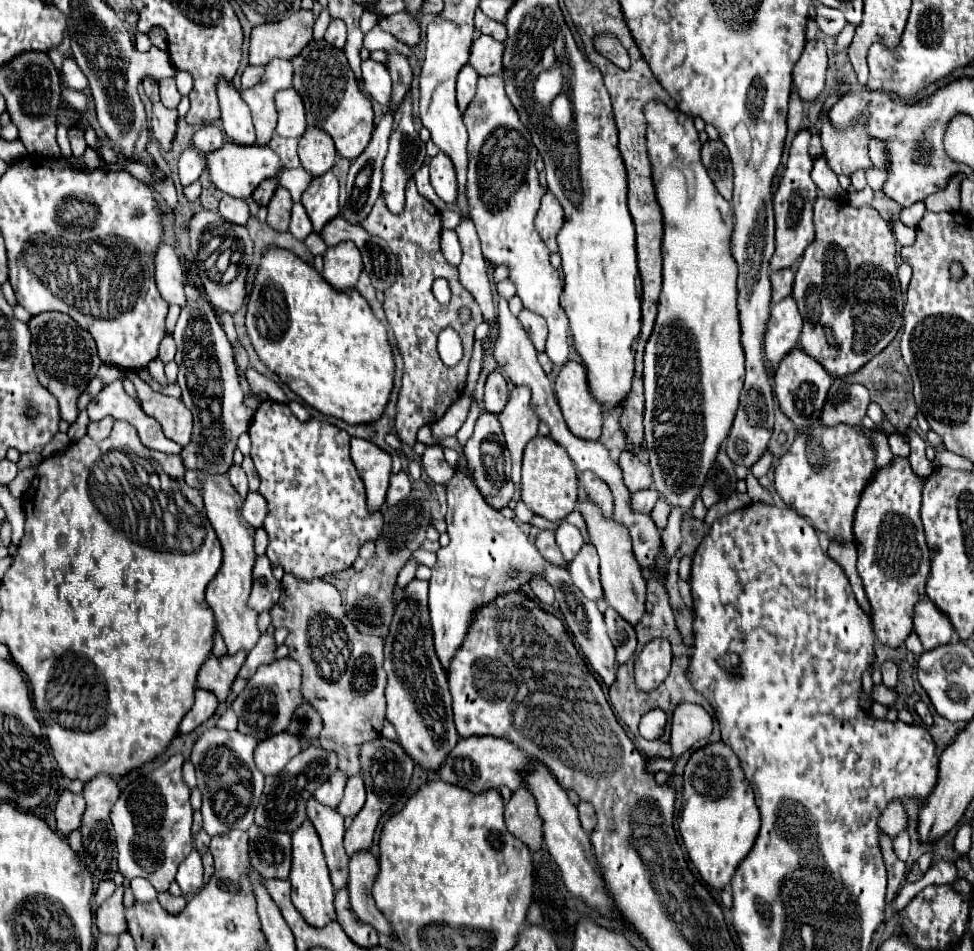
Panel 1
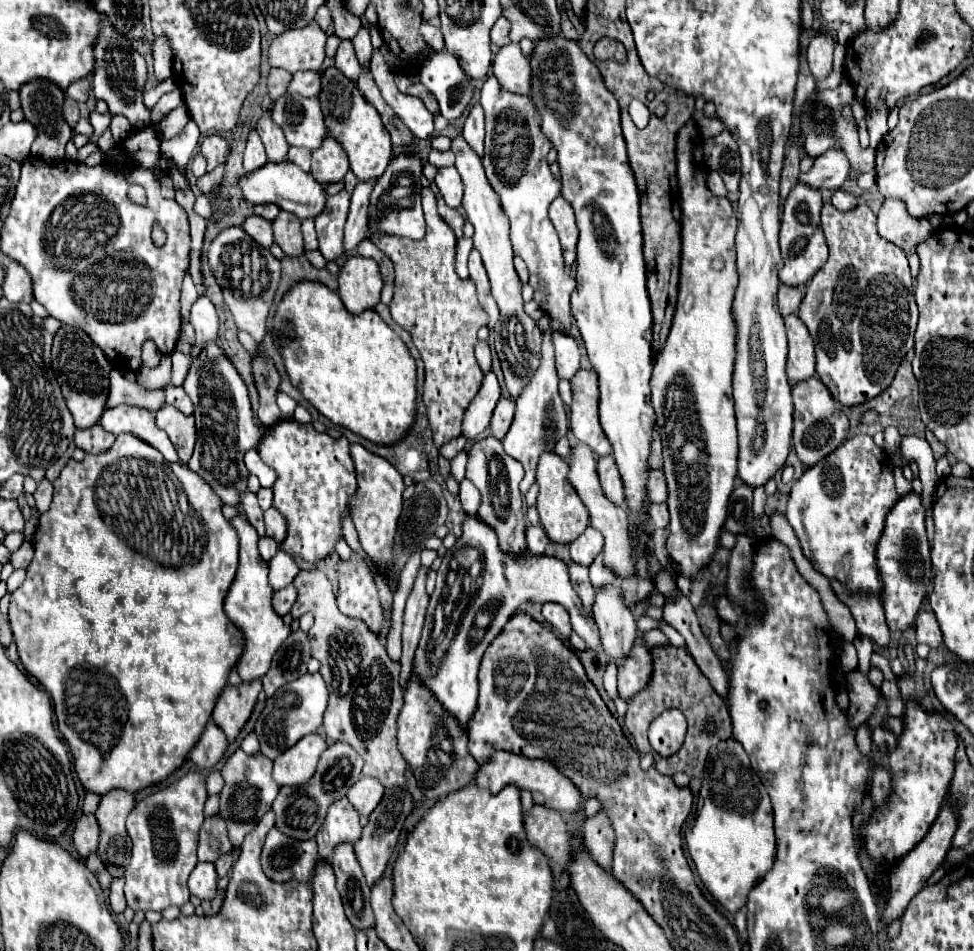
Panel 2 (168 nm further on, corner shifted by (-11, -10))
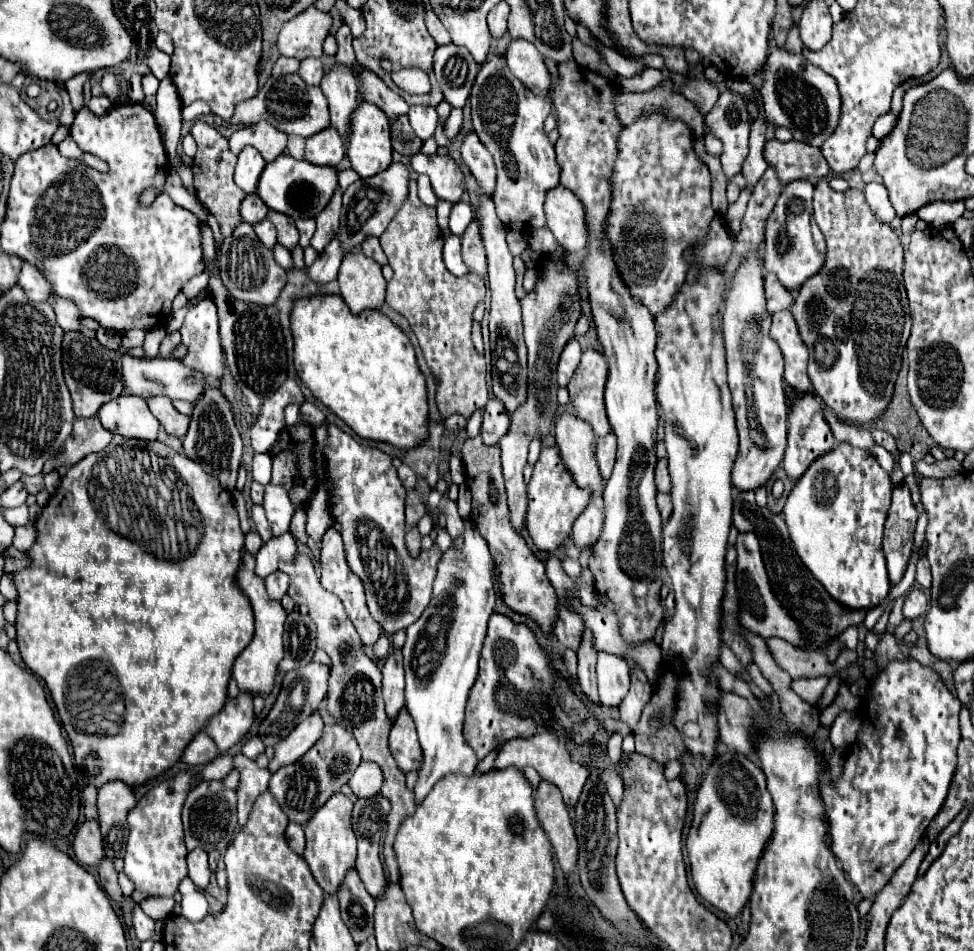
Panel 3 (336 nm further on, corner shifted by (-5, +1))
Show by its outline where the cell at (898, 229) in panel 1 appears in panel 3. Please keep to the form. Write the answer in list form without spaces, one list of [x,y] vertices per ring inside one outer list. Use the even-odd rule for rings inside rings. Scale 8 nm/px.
[[[870,182],[866,184],[864,188],[864,196],[866,196],[866,202],[870,204],[870,208],[874,210],[874,214],[884,220],[886,224],[892,222],[896,218],[896,212],[888,200],[888,190],[884,188],[884,184],[880,182]]]

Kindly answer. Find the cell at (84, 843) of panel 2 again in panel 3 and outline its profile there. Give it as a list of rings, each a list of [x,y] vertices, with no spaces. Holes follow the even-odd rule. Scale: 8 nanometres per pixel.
[[[86,820],[74,838],[74,854],[80,864],[84,866],[98,866],[100,860],[104,860],[104,848],[102,848],[102,836],[100,826],[94,820]]]

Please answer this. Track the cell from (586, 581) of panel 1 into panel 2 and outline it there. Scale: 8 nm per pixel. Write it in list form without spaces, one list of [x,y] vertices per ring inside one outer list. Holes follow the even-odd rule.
[[[604,585],[596,591],[594,597],[594,617],[602,635],[602,645],[604,645],[604,653],[608,657],[612,657],[616,661],[616,665],[620,663],[620,657],[626,655],[632,647],[632,643],[636,641],[636,619],[632,615],[632,611],[626,607],[624,603],[624,595],[618,591],[618,587],[614,585]]]

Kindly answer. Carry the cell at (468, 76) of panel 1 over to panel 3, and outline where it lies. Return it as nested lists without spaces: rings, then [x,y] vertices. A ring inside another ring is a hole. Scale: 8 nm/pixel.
[[[476,132],[466,134],[466,138],[462,142],[462,158],[468,164],[468,168],[472,170],[480,190],[492,198],[494,188],[496,188],[496,166],[494,166],[492,154],[478,140]]]

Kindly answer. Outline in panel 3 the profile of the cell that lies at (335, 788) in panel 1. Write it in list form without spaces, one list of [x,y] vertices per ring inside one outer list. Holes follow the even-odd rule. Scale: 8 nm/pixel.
[[[338,792],[328,798],[328,802],[304,824],[306,830],[306,850],[304,860],[310,866],[314,880],[326,894],[336,894],[344,882],[348,870],[356,868],[356,836],[352,832],[352,802],[346,794]]]

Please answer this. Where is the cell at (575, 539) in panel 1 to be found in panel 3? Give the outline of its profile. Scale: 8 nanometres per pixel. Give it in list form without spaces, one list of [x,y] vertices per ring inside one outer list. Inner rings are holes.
[[[594,500],[586,506],[586,510],[576,518],[574,528],[572,528],[572,540],[578,548],[582,546],[590,546],[598,540],[600,532],[604,526],[604,510],[600,504],[596,504]]]

